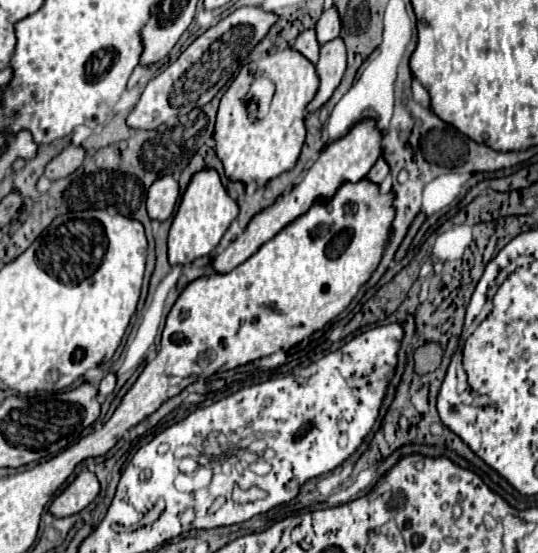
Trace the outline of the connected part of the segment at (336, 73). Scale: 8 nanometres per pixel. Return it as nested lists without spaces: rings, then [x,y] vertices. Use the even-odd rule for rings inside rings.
[[[333,39],[321,47],[319,63],[317,63],[317,75],[319,75],[319,91],[307,105],[307,111],[317,111],[321,105],[329,101],[333,91],[337,89],[347,63],[347,51],[345,43],[341,39]]]

